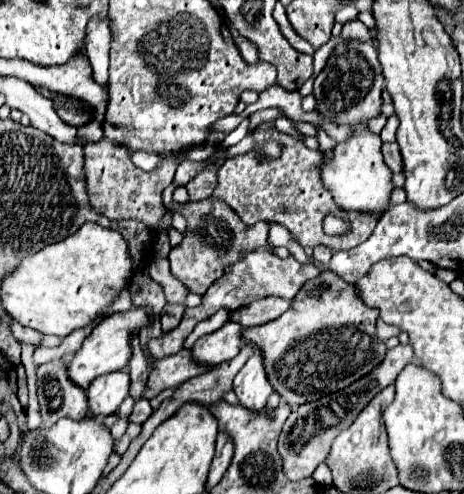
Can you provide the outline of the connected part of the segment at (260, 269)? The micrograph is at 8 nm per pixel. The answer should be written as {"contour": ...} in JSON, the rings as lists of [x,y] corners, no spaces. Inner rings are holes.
{"contour":[[[260,248],[256,252],[250,252],[240,264],[234,264],[232,268],[226,268],[226,274],[220,280],[216,280],[216,284],[212,284],[212,288],[204,294],[204,300],[202,300],[202,304],[198,308],[186,308],[184,318],[182,318],[182,322],[180,322],[180,326],[176,330],[166,332],[158,340],[150,340],[148,348],[150,348],[152,356],[158,358],[158,360],[162,360],[166,356],[172,356],[172,354],[182,350],[184,340],[194,330],[194,326],[200,320],[210,318],[222,306],[226,306],[230,310],[238,310],[242,306],[246,306],[248,300],[266,298],[266,296],[278,296],[278,298],[284,298],[284,300],[292,300],[296,296],[296,292],[302,288],[302,284],[306,280],[310,280],[310,278],[316,278],[318,272],[320,270],[314,264],[300,264],[300,262],[294,260],[294,256],[285,259],[278,258],[272,252],[266,252],[264,248]]]}

